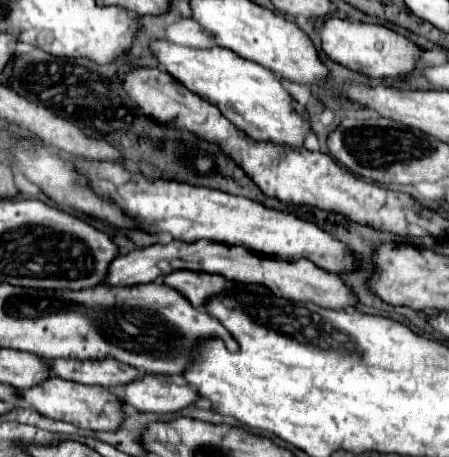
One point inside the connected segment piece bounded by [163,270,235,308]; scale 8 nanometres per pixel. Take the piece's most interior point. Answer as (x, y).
(195, 286)

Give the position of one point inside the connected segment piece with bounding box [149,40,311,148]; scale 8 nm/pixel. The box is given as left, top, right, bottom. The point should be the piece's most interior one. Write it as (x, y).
(249, 95)

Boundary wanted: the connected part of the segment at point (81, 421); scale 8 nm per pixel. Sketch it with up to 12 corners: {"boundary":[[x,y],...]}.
{"boundary":[[55,376],[17,390],[53,420],[117,430],[123,404],[113,390]]}

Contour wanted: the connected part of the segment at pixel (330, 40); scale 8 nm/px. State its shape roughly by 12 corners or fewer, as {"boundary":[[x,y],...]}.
{"boundary":[[317,20],[331,60],[371,78],[407,74],[421,50],[379,24]]}

